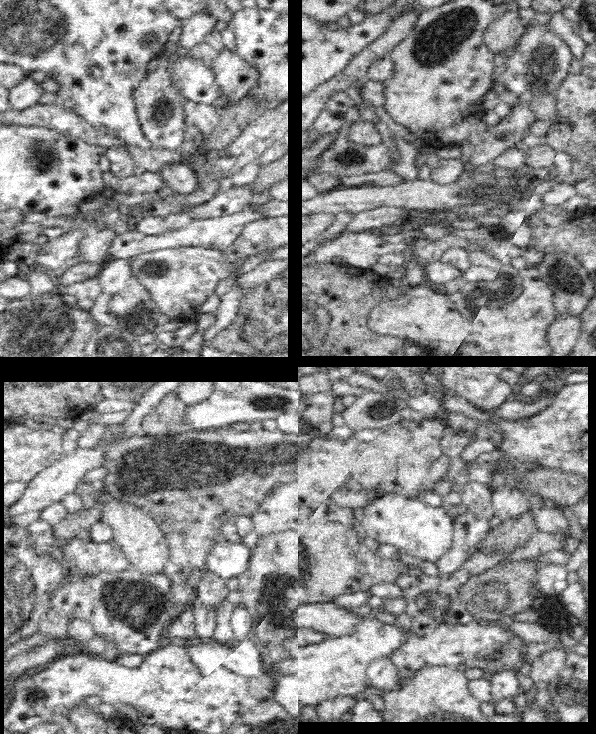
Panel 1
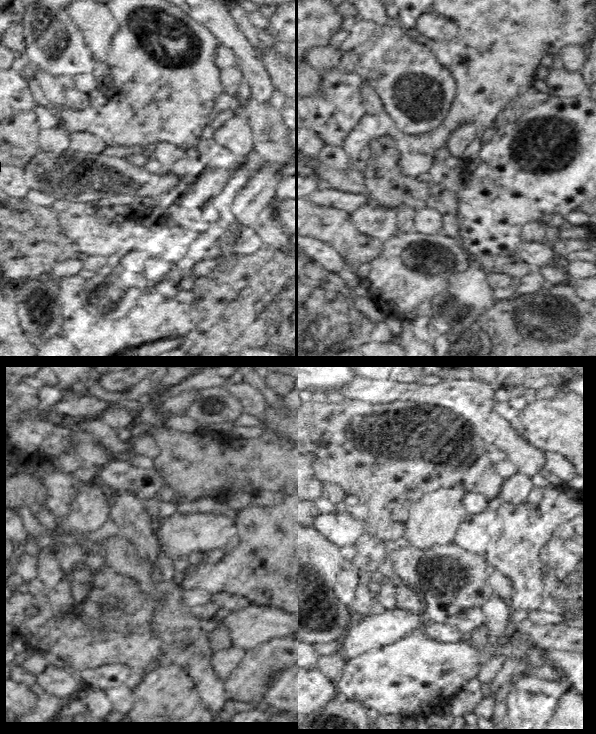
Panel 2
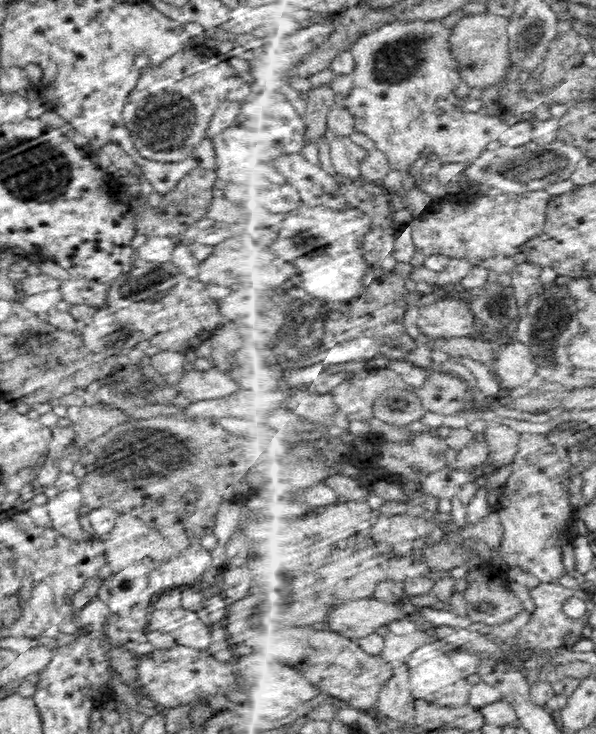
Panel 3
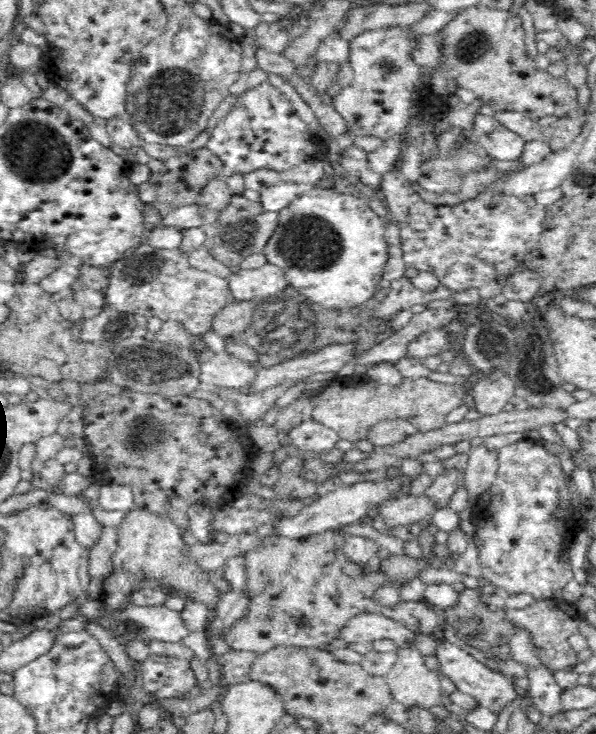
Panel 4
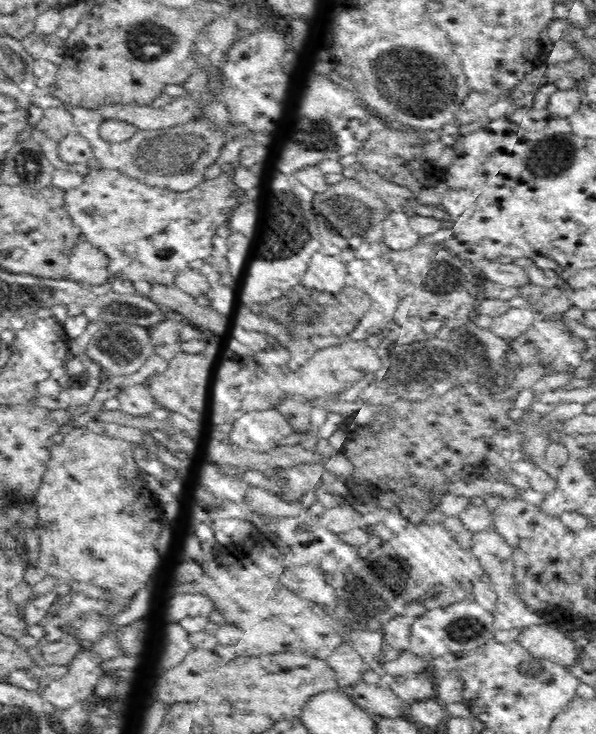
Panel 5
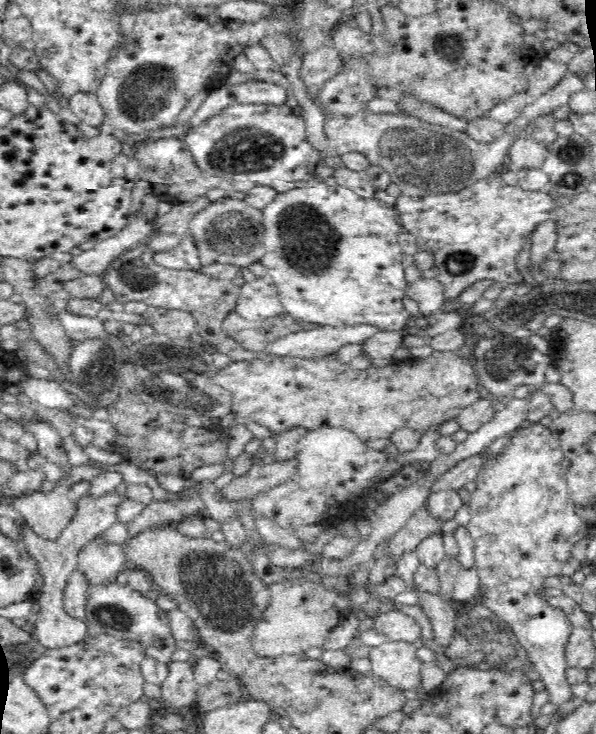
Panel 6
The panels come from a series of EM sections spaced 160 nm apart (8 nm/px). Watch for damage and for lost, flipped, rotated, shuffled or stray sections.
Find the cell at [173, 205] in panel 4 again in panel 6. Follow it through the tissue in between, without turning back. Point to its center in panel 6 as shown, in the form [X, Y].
[167, 166]

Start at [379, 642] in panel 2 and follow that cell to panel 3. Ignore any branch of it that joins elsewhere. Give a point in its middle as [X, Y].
[184, 626]

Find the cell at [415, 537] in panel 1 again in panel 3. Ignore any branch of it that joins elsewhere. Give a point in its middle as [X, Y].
[387, 529]

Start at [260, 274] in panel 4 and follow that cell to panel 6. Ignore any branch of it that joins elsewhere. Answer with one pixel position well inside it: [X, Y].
[259, 301]

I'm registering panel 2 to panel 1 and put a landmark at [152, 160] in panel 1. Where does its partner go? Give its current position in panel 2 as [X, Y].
[427, 151]

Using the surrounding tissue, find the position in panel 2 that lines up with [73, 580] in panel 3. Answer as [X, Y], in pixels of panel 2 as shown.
[499, 558]

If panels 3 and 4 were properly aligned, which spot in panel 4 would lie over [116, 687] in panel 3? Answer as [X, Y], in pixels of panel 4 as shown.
[108, 689]

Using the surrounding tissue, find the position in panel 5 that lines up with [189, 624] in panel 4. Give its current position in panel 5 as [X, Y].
[390, 631]

